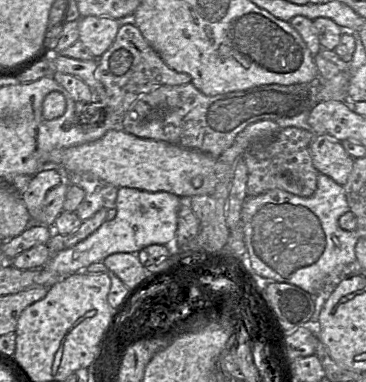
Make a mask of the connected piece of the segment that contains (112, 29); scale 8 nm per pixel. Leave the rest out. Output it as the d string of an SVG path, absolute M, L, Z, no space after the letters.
M81 17L79 25L79 41L90 51L95 59L99 59L112 45L120 26L111 17Z

